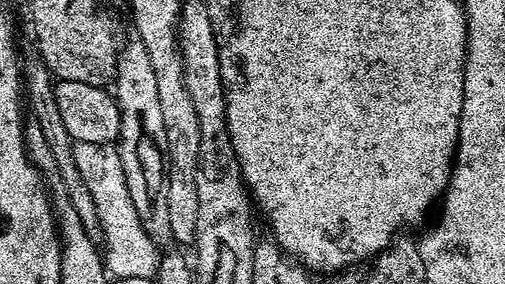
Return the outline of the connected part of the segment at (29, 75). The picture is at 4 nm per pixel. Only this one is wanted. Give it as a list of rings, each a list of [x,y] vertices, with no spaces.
[[[39,58],[25,59],[22,64],[22,86],[26,91],[27,111],[42,126],[42,135],[46,137],[50,151],[53,152],[54,159],[58,161],[58,174],[62,174],[62,182],[66,182],[66,190],[70,194],[70,202],[74,204],[74,211],[78,214],[82,226],[86,228],[89,238],[95,242],[99,241],[102,233],[98,222],[98,212],[94,206],[94,198],[90,198],[90,190],[86,190],[78,166],[72,157],[74,141],[70,138],[70,134],[66,134],[66,126],[62,126],[62,118],[58,115],[58,104],[54,102],[52,93],[54,87],[52,71]]]

